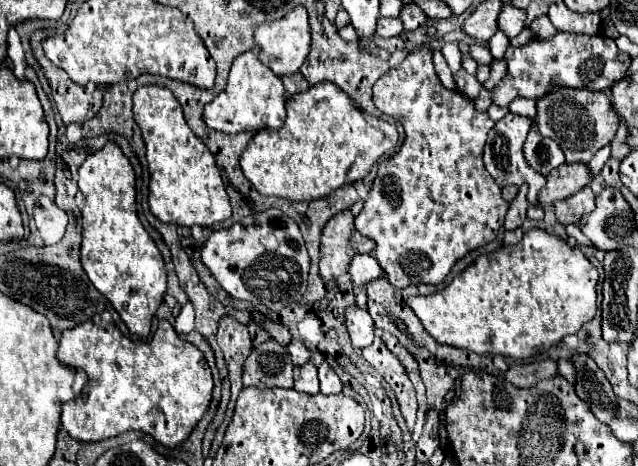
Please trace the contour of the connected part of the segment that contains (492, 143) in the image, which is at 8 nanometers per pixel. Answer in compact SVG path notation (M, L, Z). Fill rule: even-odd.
M506 114L502 120L496 122L494 132L488 132L488 142L484 146L484 166L490 172L490 176L496 180L498 186L522 186L528 184L528 202L534 204L536 202L536 192L540 192L540 188L544 186L544 176L538 174L536 170L532 170L522 154L522 146L524 140L528 136L530 130L530 120L524 116L516 116L516 114Z

